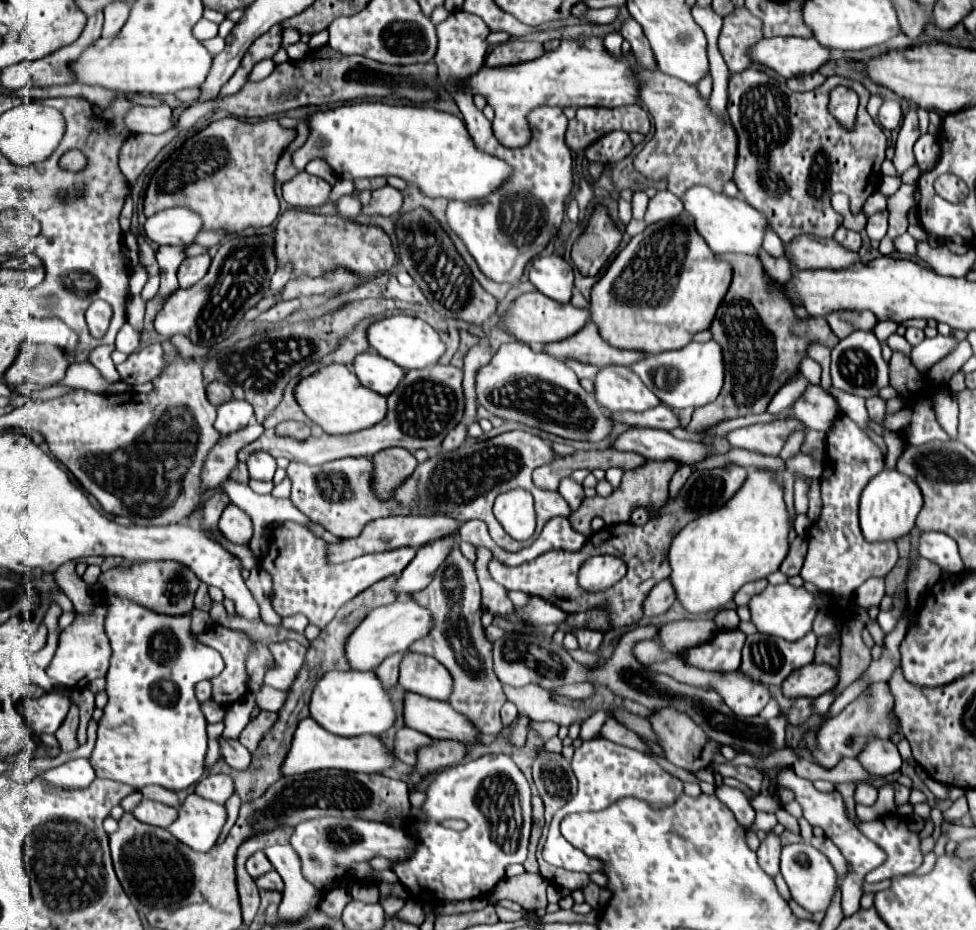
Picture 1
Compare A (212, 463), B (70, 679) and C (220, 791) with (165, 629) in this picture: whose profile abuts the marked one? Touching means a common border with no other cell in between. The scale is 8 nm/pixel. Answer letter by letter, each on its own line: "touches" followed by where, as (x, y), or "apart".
A: apart
B: touches (106, 634)
C: touches (199, 779)

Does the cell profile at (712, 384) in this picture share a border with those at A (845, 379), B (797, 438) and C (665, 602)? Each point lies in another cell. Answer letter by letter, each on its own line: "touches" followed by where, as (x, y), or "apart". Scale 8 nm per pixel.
A: apart
B: apart
C: apart

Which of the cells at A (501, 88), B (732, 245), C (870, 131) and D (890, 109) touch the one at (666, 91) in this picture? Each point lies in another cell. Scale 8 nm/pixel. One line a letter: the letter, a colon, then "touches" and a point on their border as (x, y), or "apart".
A: touches (641, 84)
B: touches (702, 185)
C: touches (737, 144)
D: apart

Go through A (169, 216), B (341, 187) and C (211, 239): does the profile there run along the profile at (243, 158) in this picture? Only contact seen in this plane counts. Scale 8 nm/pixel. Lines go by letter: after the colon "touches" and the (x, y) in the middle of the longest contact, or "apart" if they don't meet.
A: touches (182, 207)
B: apart
C: touches (216, 228)

